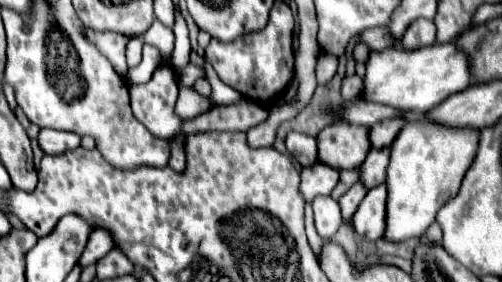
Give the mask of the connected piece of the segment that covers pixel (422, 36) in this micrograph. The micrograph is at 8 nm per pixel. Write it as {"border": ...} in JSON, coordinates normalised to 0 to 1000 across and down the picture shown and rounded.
{"border":[[[845,64],[821,78],[801,128],[801,170],[805,177],[857,163],[865,149],[869,149],[869,92],[861,71],[845,71]]]}

